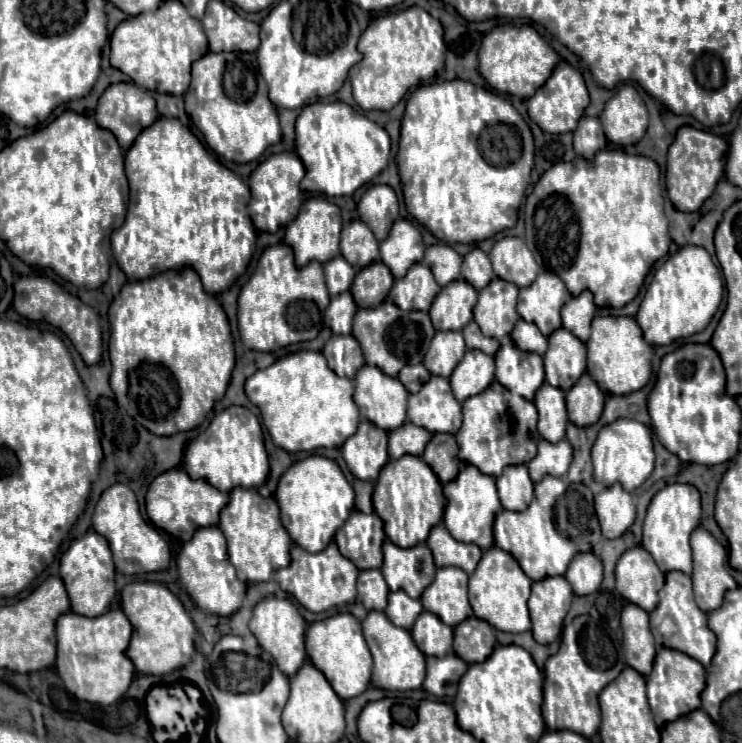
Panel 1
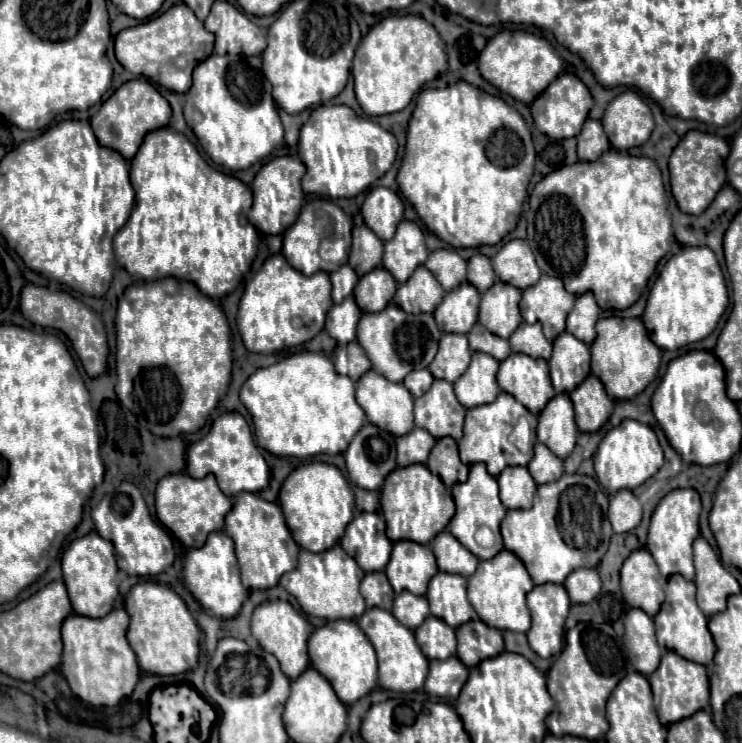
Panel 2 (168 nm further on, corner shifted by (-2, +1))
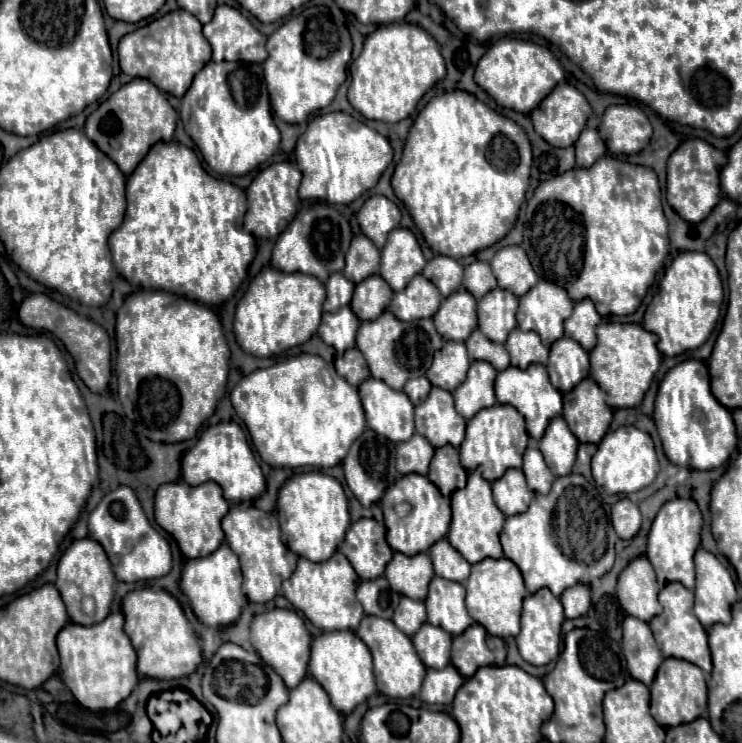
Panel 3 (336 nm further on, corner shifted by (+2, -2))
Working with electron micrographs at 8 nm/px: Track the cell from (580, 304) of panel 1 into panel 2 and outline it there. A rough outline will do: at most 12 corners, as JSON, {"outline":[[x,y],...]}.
{"outline":[[594,294],[576,298],[566,330],[590,346],[600,306]]}

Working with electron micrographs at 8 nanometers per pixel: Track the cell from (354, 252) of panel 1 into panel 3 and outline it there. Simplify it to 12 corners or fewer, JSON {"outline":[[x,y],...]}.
{"outline":[[358,235],[348,249],[344,277],[360,283],[378,273],[378,247]]}

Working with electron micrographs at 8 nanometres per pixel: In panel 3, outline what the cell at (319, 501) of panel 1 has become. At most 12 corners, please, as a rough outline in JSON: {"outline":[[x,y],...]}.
{"outline":[[294,475],[278,493],[282,541],[314,563],[350,527],[334,477]]}

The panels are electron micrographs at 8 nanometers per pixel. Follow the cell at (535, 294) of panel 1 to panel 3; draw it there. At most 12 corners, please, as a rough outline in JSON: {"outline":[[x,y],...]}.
{"outline":[[538,281],[520,297],[518,327],[550,347],[564,335],[572,299],[562,287]]}

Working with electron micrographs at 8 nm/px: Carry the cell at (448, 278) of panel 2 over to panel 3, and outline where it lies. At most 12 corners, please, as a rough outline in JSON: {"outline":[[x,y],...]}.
{"outline":[[436,255],[422,275],[442,297],[460,289],[464,269],[456,259]]}

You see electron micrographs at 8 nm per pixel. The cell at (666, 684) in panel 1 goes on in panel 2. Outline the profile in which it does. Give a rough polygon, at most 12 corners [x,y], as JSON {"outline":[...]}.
{"outline":[[666,652],[648,682],[668,726],[710,704],[702,664]]}

